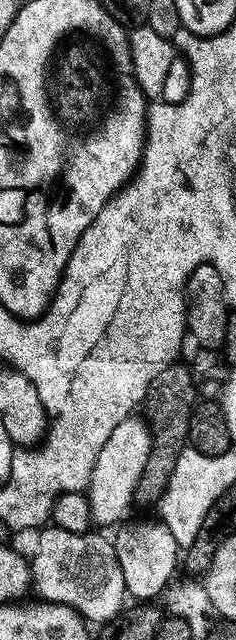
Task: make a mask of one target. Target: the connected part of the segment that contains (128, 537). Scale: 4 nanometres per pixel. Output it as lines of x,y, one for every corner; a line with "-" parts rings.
131,521
122,522
114,534
114,547
119,557
120,568
123,571
126,592
137,601
151,601
168,588
172,575
179,567
179,548
174,534
160,521

